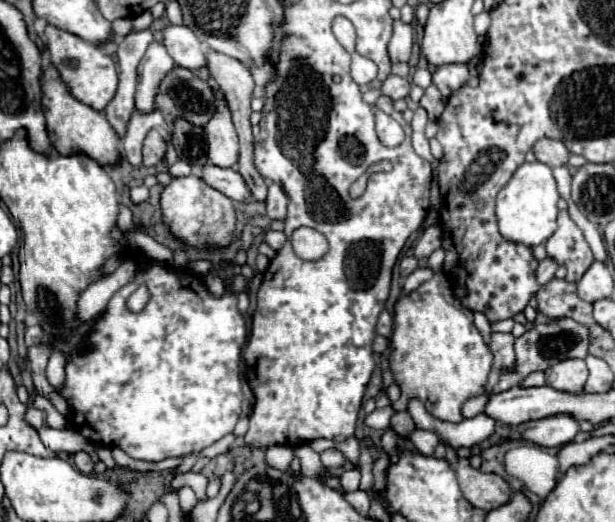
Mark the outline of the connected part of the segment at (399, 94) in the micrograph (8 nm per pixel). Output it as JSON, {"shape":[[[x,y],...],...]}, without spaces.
{"shape":[[[389,75],[389,77],[383,81],[379,93],[381,93],[381,95],[387,95],[387,97],[391,97],[391,99],[403,99],[403,97],[409,95],[409,89],[411,89],[411,83],[409,83],[407,79],[397,77],[397,75]]]}

